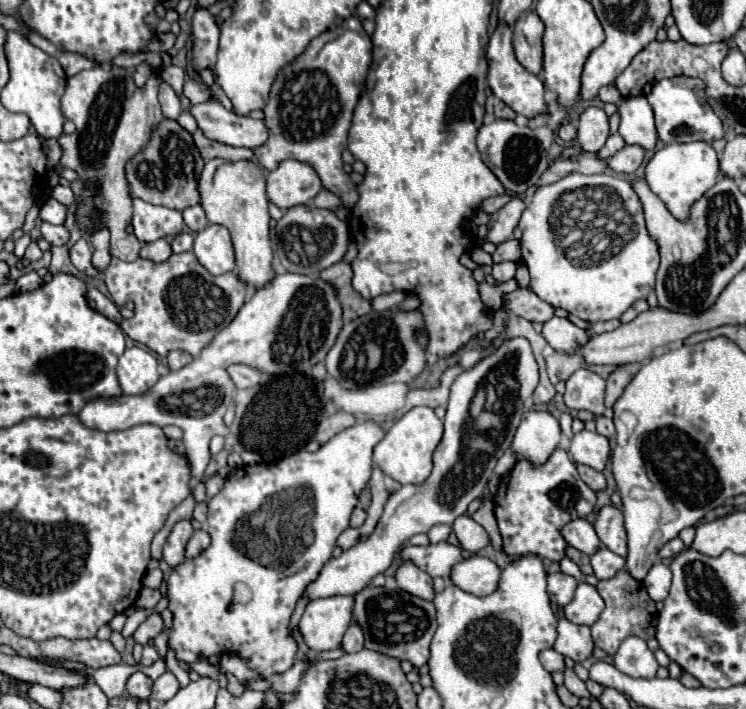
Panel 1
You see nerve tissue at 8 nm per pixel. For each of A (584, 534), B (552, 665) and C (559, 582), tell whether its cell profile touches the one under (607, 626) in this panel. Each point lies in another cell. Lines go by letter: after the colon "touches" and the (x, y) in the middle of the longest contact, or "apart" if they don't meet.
A: apart
B: apart
C: apart

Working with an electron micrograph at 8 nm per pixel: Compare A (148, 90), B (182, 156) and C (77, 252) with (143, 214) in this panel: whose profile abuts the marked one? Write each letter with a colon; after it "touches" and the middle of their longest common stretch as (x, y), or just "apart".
A: touches (132, 211)
B: touches (156, 204)
C: apart

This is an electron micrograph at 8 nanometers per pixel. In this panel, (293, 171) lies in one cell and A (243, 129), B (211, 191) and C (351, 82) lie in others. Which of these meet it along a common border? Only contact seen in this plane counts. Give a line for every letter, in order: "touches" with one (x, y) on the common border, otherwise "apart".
A: apart
B: touches (265, 191)
C: touches (301, 162)

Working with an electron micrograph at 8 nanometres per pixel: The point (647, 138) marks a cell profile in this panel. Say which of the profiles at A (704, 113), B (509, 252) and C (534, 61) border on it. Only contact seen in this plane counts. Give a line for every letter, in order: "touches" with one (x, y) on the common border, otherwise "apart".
A: touches (653, 116)
B: apart
C: apart

